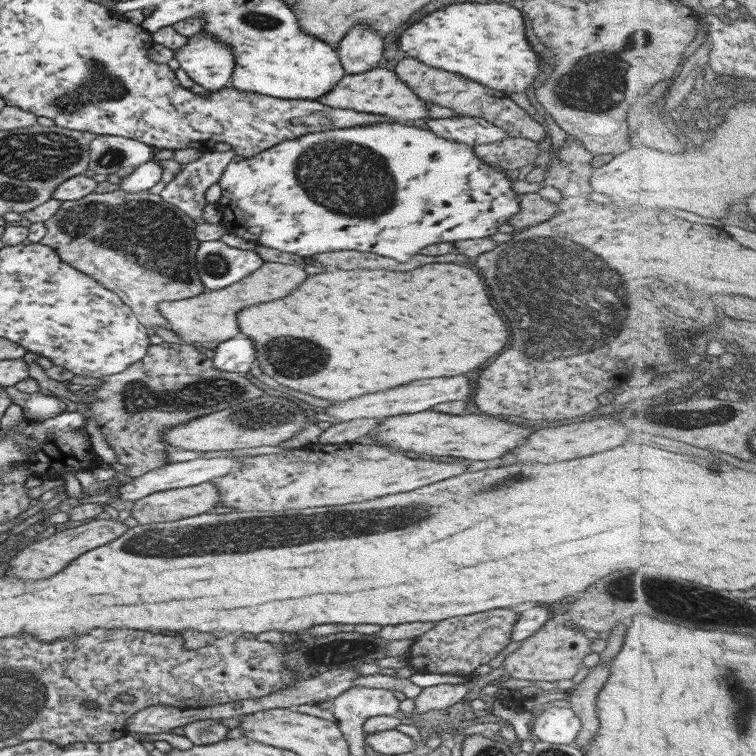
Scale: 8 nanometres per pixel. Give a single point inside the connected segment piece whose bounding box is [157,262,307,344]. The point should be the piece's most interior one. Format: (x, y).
(210, 317)

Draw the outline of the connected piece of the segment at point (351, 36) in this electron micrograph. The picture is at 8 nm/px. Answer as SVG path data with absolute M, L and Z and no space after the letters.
M355 24L336 45L345 74L359 74L375 68L383 54L383 37L367 24Z

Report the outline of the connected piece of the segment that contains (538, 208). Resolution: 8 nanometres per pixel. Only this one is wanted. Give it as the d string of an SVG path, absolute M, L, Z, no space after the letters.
M537 193L517 194L517 201L519 212L507 220L515 230L545 222L547 218L553 218L553 214L557 212L557 205L553 201L542 199Z

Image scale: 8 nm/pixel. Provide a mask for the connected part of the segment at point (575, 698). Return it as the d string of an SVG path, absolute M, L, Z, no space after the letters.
M597 662L596 665L588 668L583 680L574 685L570 691L570 709L579 717L580 730L578 741L574 743L580 750L585 748L593 736L597 734L599 723L595 714L597 691L603 686L609 676L610 668L607 662Z

